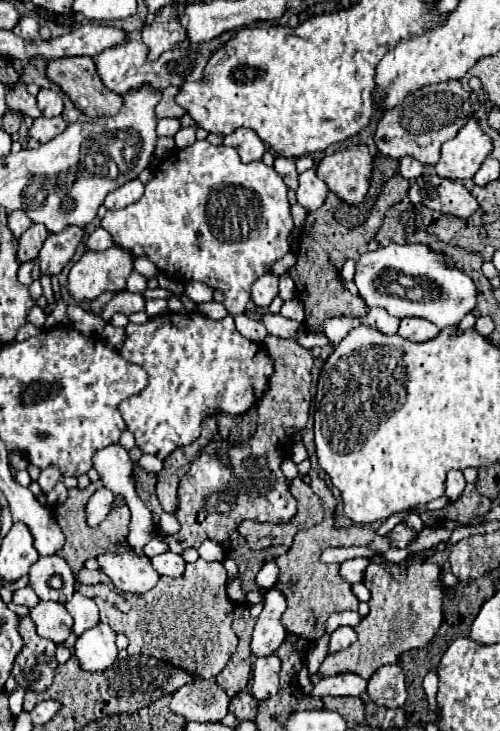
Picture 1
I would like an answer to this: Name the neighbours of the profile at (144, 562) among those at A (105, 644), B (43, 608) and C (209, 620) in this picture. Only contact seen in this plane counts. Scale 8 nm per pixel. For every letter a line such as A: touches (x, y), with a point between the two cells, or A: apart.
A: apart
B: apart
C: touches (146, 591)

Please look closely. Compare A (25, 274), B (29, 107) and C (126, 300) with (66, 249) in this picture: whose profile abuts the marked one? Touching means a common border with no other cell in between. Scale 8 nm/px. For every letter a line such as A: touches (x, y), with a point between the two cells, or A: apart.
A: touches (39, 265)
B: apart
C: apart

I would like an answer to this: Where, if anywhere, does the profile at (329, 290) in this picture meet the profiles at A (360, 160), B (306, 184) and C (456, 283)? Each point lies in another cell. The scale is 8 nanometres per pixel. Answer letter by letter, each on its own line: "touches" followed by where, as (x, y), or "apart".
A: touches (337, 197)
B: touches (320, 205)
C: touches (363, 300)

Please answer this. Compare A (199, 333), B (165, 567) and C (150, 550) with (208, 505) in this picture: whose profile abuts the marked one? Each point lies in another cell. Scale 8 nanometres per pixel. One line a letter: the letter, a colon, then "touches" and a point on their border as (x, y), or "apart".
A: touches (272, 373)
B: touches (174, 552)
C: touches (165, 542)

